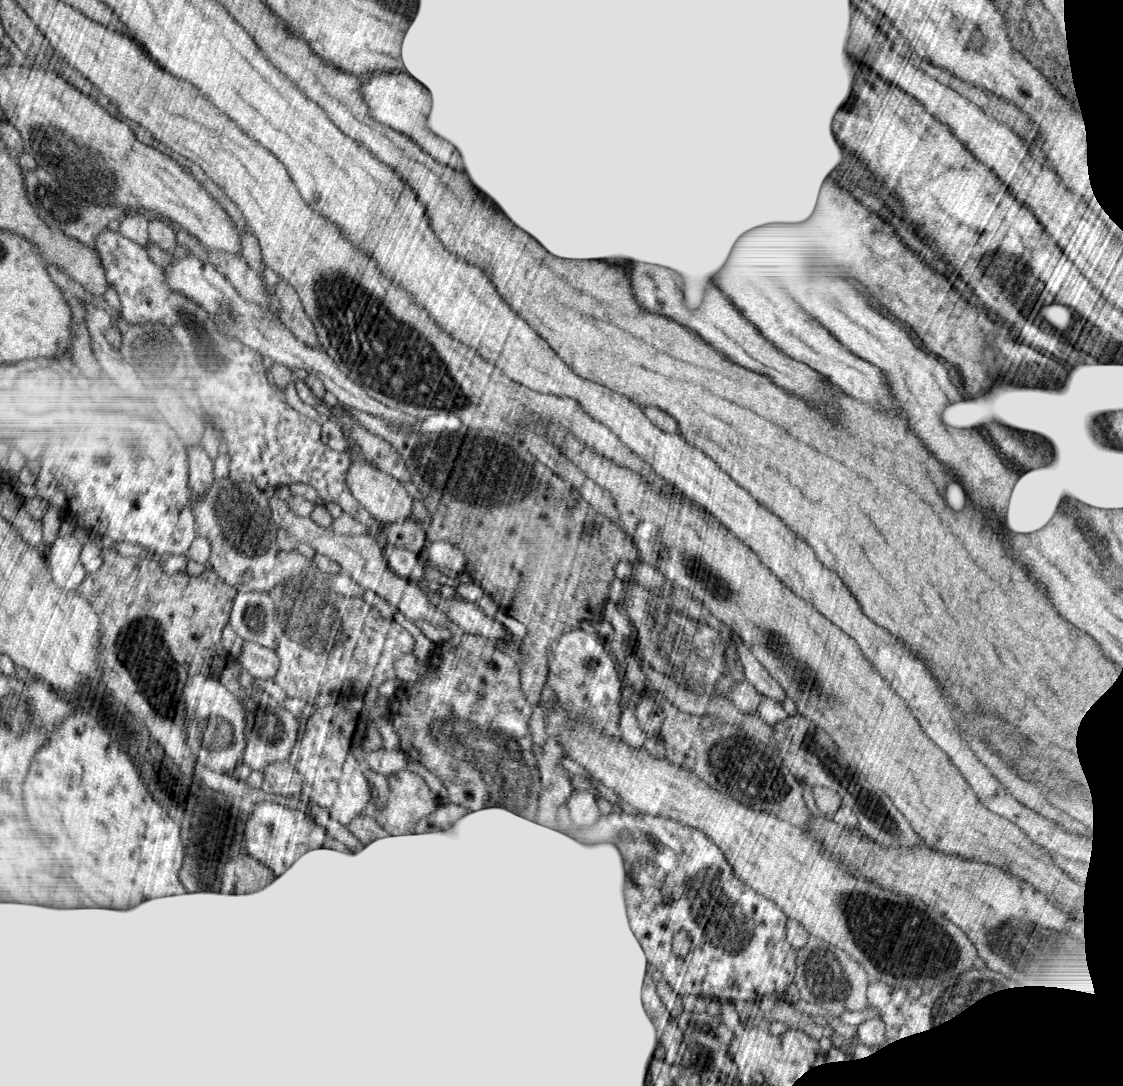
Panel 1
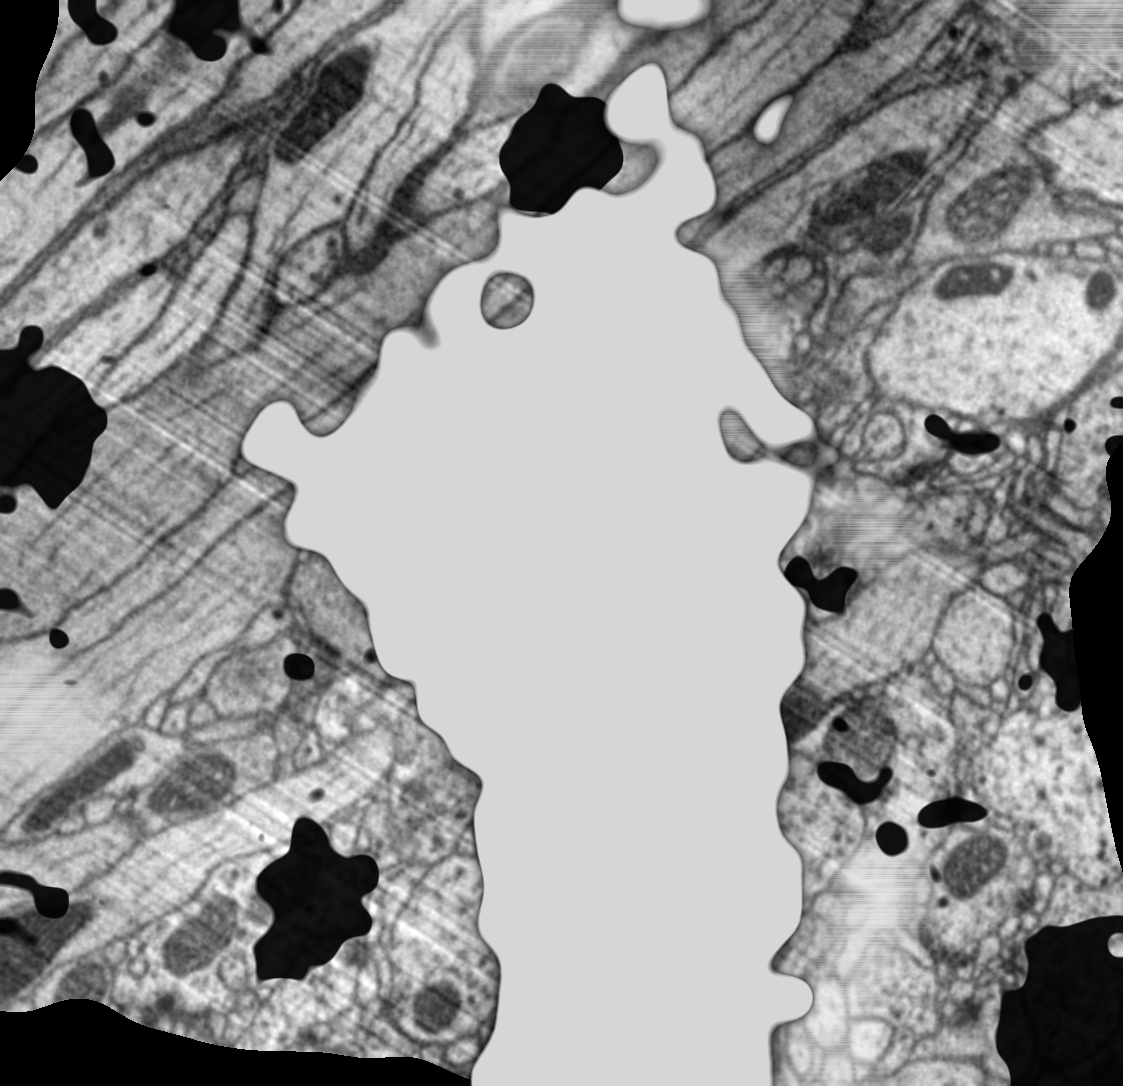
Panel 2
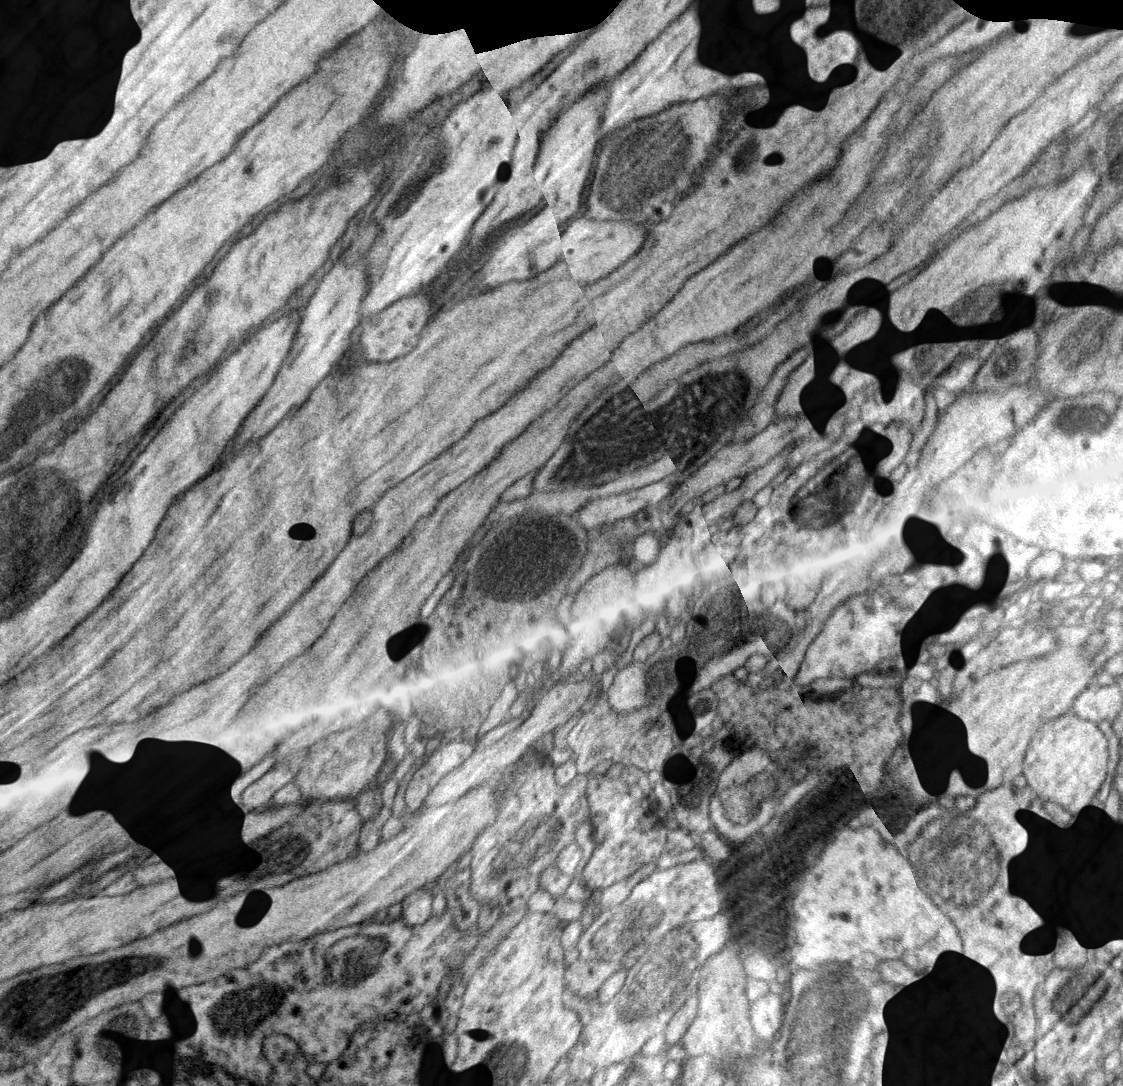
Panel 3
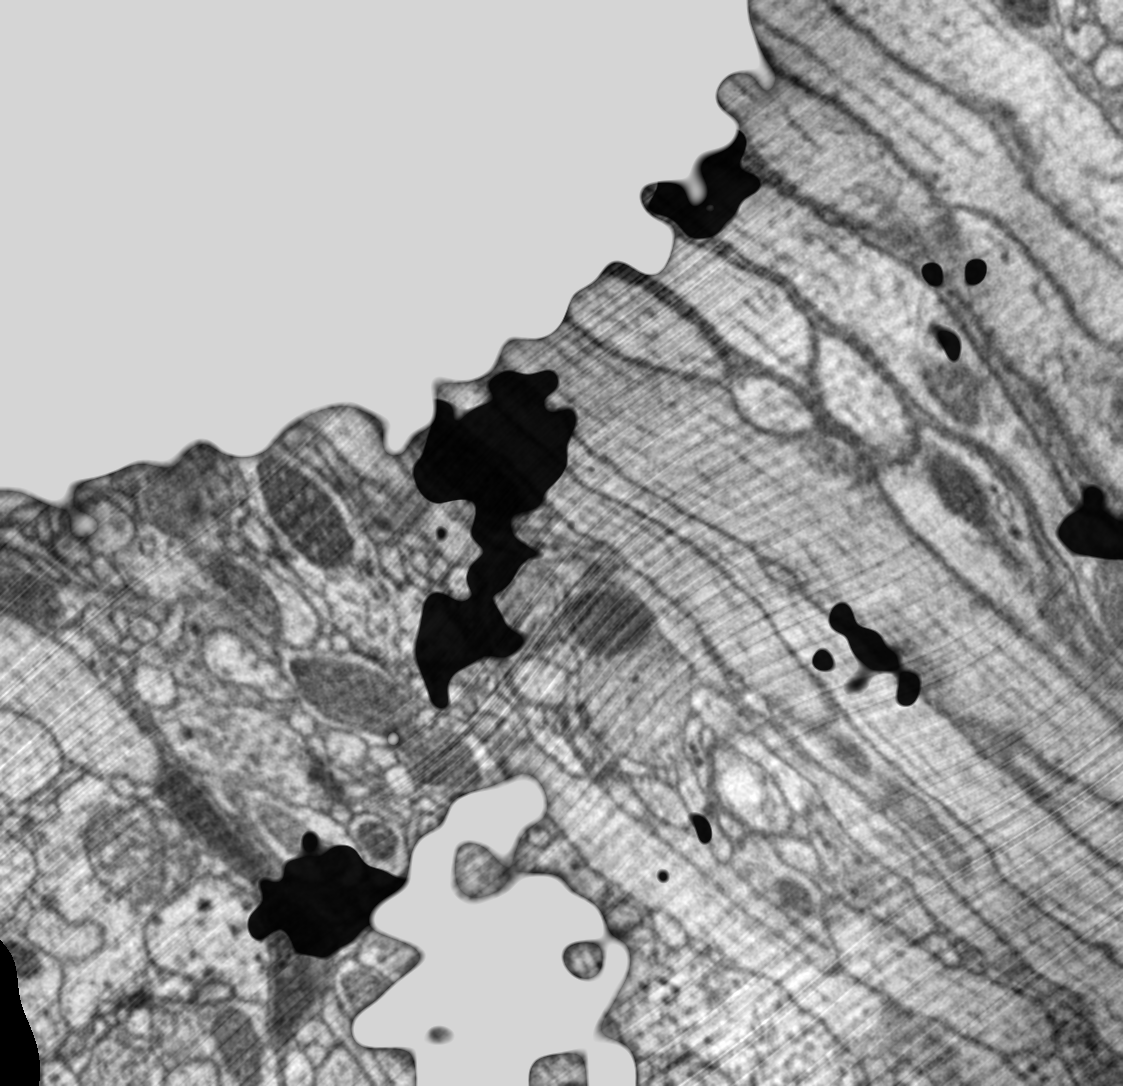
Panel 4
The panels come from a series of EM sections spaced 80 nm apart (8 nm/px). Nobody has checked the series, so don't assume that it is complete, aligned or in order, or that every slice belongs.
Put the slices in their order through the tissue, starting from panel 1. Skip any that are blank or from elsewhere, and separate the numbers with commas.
1, 2, 3, 4

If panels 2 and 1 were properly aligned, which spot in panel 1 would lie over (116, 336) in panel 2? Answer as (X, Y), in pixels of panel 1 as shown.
(809, 293)

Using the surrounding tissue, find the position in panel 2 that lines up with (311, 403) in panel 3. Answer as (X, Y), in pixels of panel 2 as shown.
(203, 343)

